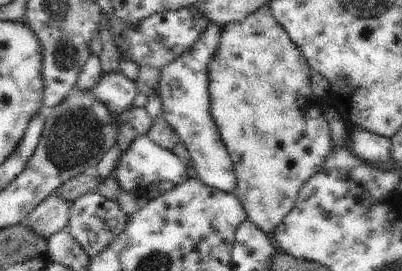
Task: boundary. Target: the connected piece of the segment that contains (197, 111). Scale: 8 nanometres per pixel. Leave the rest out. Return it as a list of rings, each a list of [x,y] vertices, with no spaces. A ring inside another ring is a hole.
[[[214,22],[208,24],[208,28],[202,32],[202,36],[198,38],[198,42],[194,42],[194,46],[188,50],[188,53],[182,54],[177,60],[161,69],[156,94],[164,104],[164,120],[170,124],[172,130],[186,146],[194,170],[197,172],[197,179],[211,188],[236,194],[234,164],[210,115],[211,101],[210,92],[208,92],[208,84],[210,84],[208,68],[222,42],[223,25]]]

